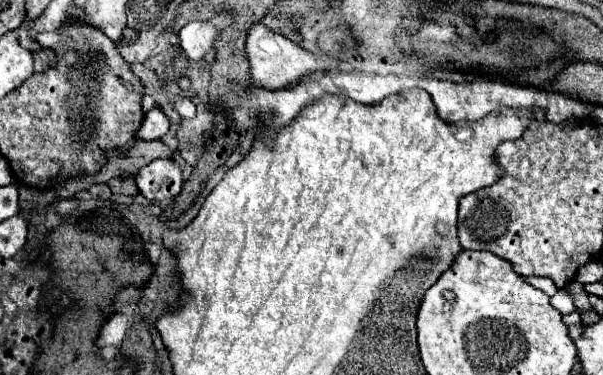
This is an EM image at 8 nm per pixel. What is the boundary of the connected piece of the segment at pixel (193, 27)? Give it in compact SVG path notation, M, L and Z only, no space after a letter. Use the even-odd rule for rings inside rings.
M212 17L210 21L192 21L180 29L180 47L194 61L202 59L214 45L214 39L224 29L220 17Z

